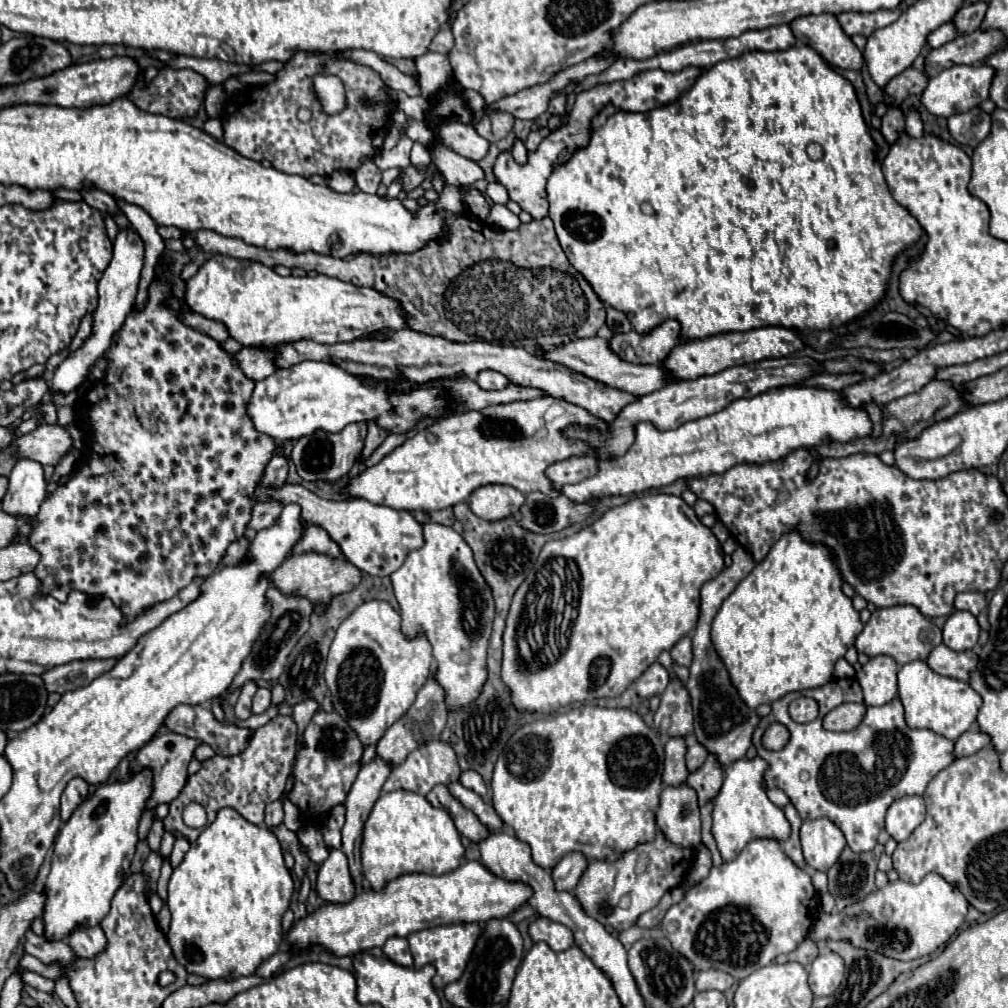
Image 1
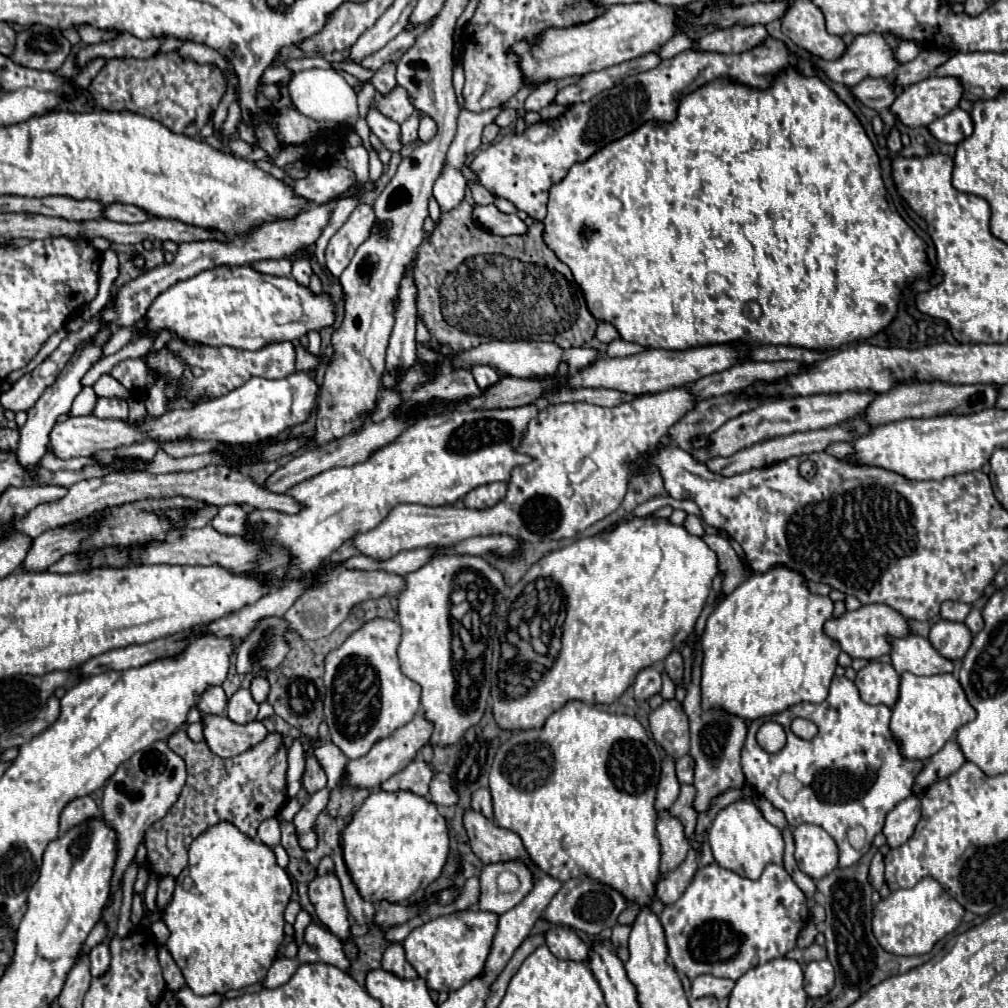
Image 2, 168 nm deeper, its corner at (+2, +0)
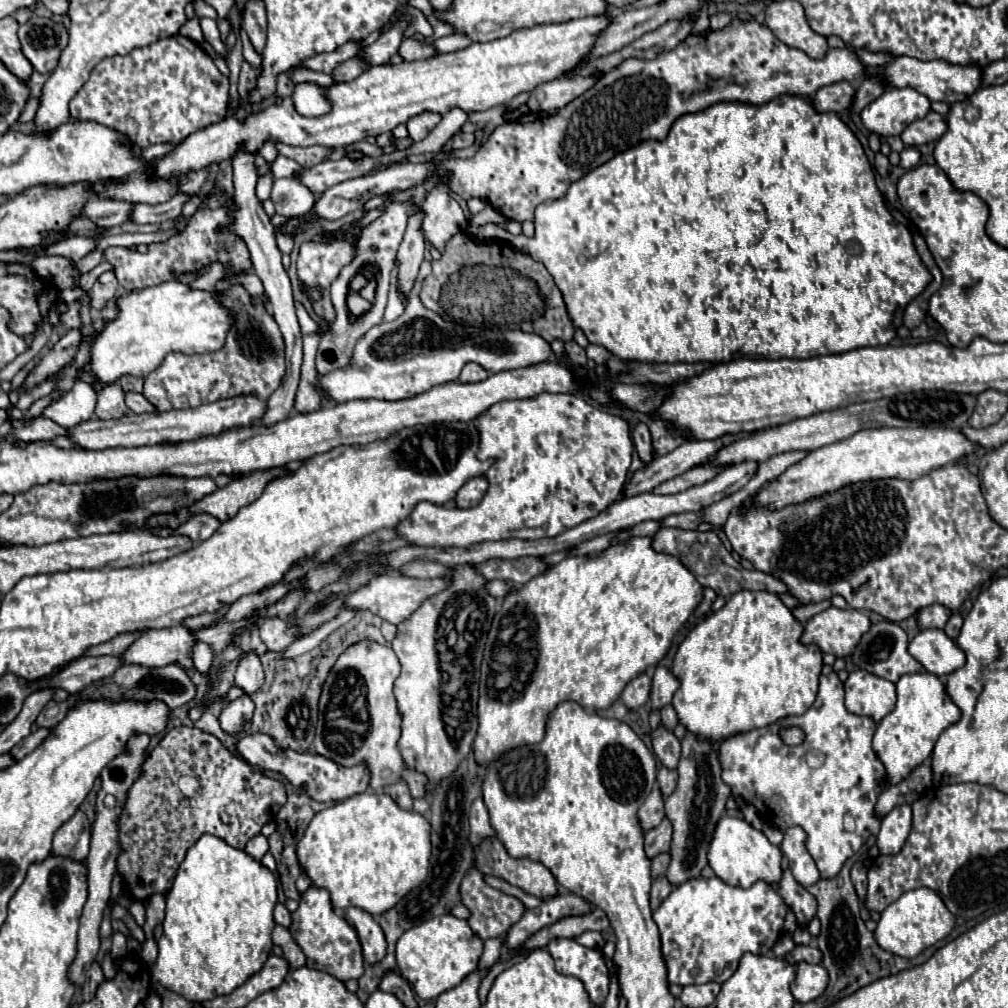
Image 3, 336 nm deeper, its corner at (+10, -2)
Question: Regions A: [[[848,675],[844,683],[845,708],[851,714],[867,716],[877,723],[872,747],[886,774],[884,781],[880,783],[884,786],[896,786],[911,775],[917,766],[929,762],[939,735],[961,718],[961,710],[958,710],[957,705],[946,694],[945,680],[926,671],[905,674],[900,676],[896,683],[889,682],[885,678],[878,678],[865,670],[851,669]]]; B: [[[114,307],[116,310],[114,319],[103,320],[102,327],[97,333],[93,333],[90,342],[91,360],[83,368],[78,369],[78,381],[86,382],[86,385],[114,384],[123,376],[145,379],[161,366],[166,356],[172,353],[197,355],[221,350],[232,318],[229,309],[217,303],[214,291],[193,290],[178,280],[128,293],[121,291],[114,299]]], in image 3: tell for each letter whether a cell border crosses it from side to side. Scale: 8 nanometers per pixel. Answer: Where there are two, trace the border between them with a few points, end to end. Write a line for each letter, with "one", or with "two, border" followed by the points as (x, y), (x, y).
A: two, border (895, 683), (896, 702), (893, 708), (877, 723)
B: one

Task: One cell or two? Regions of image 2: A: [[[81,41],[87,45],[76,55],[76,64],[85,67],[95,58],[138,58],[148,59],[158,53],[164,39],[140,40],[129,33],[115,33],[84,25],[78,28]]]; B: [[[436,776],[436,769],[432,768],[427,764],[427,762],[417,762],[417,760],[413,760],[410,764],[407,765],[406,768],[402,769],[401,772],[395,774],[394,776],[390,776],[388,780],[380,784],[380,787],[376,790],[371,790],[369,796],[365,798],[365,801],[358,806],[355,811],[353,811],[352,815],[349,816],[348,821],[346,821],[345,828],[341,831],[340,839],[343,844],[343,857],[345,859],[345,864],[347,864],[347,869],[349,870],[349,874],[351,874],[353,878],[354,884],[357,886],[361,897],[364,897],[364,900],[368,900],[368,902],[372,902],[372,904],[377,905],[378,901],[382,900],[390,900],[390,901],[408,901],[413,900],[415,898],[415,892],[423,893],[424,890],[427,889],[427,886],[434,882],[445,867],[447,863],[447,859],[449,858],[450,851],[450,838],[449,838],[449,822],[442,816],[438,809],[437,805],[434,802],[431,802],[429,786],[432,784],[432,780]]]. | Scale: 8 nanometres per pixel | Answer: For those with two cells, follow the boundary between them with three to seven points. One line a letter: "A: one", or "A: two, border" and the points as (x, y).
A: two, border (117, 33), (113, 39), (87, 45)
B: two, border (379, 788), (392, 791), (409, 789), (428, 798)

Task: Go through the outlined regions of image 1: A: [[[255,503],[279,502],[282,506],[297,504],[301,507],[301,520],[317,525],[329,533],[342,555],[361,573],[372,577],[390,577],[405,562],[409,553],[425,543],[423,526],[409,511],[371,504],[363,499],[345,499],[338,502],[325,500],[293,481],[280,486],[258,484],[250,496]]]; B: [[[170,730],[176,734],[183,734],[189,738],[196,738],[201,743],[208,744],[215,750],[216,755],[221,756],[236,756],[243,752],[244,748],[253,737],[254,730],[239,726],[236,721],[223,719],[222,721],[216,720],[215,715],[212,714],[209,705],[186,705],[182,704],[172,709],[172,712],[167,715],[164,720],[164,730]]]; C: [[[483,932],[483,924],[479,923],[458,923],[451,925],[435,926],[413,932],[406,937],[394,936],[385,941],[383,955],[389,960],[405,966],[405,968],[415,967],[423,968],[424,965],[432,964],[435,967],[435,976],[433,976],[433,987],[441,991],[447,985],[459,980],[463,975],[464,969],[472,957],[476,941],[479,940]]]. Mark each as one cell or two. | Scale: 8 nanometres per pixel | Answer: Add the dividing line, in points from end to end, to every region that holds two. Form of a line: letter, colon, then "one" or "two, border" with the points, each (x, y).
A: one
B: one
C: two, border (406, 937), (410, 952), (414, 966)

